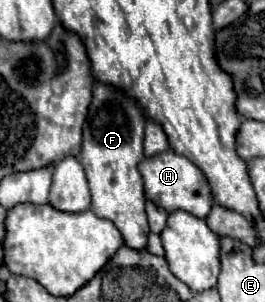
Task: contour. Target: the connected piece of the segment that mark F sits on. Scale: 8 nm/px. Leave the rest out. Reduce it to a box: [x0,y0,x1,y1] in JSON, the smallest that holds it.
[78,84,148,250]

